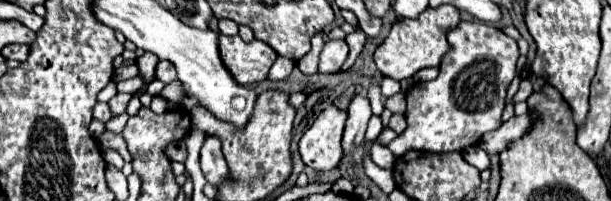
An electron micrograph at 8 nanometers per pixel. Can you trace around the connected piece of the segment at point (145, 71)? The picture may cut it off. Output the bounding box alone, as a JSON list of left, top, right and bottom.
[136,53,158,95]

